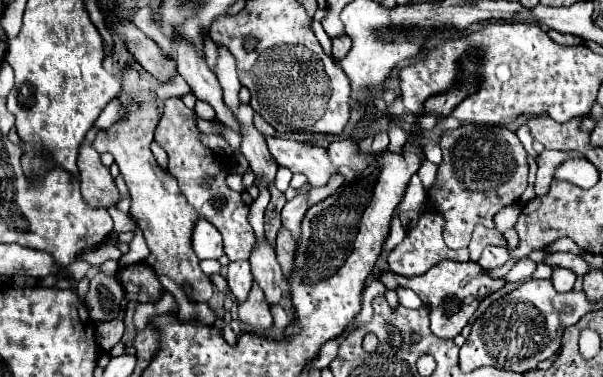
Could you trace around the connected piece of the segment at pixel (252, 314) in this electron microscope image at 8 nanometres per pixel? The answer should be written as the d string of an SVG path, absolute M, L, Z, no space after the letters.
M254 285L248 299L238 305L238 315L240 315L240 321L246 325L252 325L252 327L264 329L264 331L272 329L270 307L266 305L264 293L262 293L262 289L258 289L258 285Z

